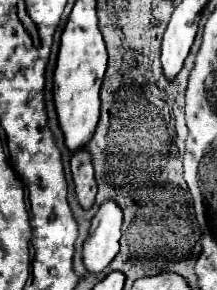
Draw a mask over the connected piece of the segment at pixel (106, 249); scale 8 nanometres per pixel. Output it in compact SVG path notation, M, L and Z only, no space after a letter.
M106 199L92 219L90 235L84 241L84 265L88 271L102 271L120 251L122 209L114 199Z

